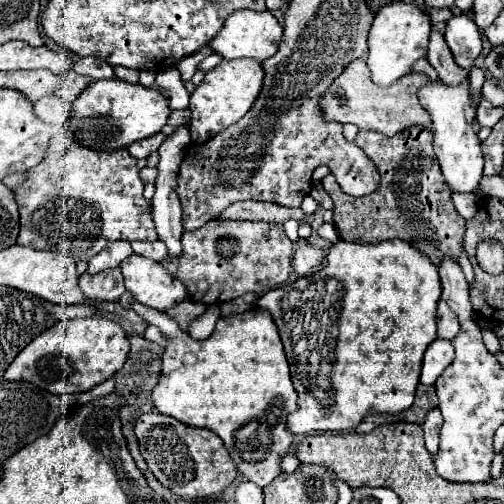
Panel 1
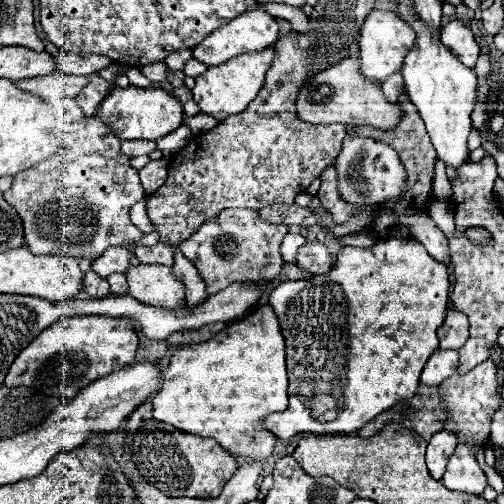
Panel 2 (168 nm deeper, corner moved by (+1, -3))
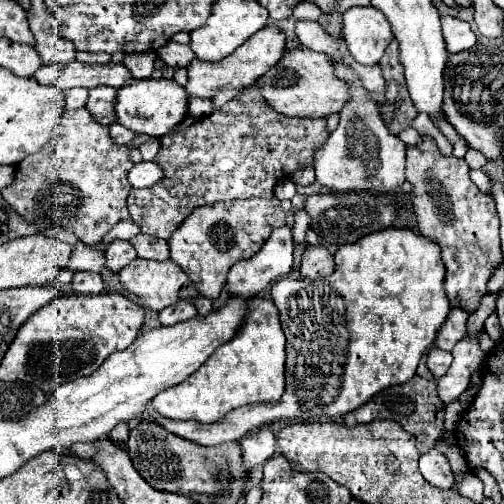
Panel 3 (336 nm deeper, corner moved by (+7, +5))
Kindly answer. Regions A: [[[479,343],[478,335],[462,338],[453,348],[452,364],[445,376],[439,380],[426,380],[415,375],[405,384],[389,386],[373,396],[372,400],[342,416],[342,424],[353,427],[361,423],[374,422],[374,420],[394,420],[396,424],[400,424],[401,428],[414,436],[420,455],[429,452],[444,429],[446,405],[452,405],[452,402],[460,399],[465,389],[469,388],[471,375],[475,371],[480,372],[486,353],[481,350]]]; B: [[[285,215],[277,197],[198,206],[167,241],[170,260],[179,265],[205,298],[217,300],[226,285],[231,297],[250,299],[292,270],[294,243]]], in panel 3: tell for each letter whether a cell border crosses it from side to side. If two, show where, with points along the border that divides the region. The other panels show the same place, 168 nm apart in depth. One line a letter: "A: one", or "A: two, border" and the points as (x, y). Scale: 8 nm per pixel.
A: two, border (436, 380), (436, 394), (446, 404)
B: two, border (284, 225), (277, 227), (250, 257), (240, 259), (228, 270), (225, 276), (226, 284)

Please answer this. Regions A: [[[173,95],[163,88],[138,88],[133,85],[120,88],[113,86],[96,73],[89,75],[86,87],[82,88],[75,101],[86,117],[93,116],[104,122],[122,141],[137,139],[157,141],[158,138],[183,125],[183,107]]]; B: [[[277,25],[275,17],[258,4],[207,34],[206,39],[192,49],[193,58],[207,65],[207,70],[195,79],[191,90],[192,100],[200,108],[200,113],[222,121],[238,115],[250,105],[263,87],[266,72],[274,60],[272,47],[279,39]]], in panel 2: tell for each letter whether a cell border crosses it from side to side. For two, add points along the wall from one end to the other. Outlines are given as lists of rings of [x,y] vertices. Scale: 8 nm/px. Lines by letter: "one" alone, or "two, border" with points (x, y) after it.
A: two, border (113, 86), (98, 104), (93, 115)
B: two, border (271, 47), (266, 47), (260, 51), (243, 53), (227, 59), (223, 63), (207, 67)

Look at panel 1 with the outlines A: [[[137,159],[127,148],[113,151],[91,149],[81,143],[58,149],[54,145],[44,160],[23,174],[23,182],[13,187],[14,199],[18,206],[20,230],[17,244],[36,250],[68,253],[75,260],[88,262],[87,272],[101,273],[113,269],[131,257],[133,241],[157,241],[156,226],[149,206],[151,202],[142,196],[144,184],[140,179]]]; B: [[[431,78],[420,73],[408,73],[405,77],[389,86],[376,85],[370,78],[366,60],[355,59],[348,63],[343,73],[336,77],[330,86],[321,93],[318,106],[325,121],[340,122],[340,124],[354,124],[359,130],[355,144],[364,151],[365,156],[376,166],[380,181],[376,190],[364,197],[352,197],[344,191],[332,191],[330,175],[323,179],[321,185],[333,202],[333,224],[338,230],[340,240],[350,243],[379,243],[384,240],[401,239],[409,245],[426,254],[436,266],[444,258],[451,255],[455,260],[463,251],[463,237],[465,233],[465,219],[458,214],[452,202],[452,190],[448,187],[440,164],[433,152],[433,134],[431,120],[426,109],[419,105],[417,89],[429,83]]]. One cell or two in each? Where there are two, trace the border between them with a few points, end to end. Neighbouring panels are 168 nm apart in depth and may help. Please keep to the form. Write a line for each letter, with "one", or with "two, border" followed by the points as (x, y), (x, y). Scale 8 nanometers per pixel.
A: two, border (130, 242), (122, 239), (112, 240), (86, 261)
B: two, border (430, 128), (413, 124), (390, 136), (373, 129), (359, 129)

